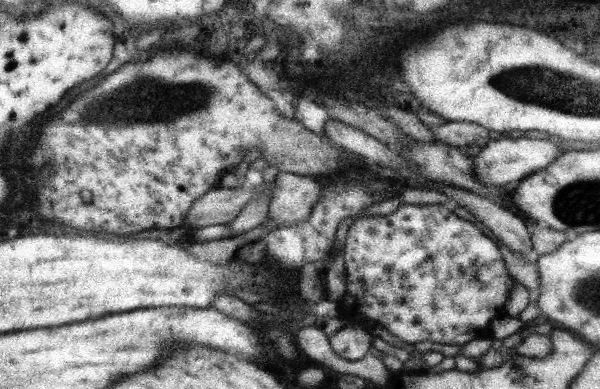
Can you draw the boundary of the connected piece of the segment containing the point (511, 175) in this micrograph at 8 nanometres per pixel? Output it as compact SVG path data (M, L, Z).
M512 138L506 140L490 140L488 146L481 148L481 151L473 157L474 173L476 177L494 187L501 187L510 182L519 182L520 180L544 170L548 166L548 142L550 140L534 140L534 138L518 138L516 142Z

